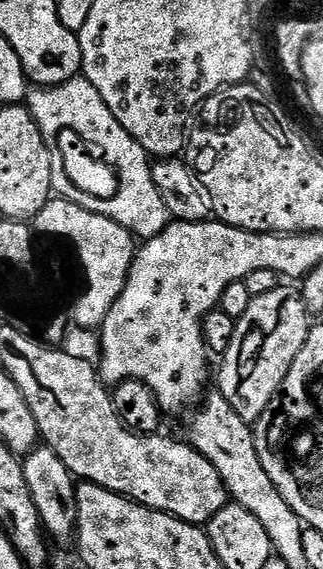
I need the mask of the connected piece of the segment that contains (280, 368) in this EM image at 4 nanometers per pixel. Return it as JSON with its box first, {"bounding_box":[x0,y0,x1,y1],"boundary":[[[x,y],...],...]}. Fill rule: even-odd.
{"bounding_box":[217,285,307,424],"boundary":[[[281,285],[273,289],[273,293],[252,298],[249,309],[245,309],[245,317],[235,321],[233,341],[229,341],[229,349],[221,356],[220,363],[223,364],[219,367],[217,389],[250,424],[265,413],[269,401],[273,401],[281,389],[281,381],[285,381],[285,373],[289,373],[293,357],[301,353],[301,345],[305,345],[307,340],[307,304],[296,288],[294,291],[287,286],[291,285]]]}

